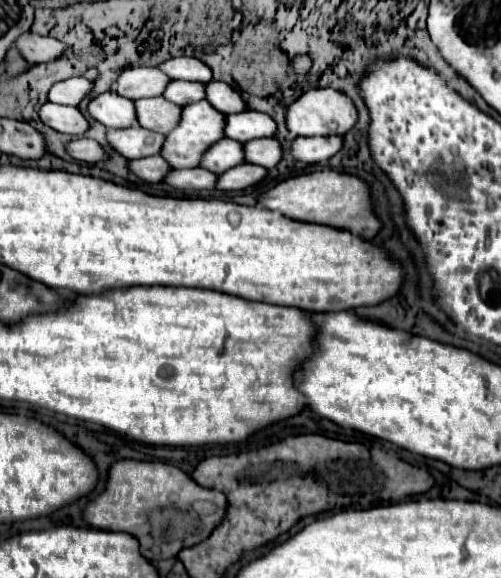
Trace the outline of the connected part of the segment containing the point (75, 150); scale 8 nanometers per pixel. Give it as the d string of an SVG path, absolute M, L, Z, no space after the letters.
M77 138L77 140L67 144L67 150L75 160L83 160L83 162L89 162L89 164L105 162L109 158L107 150L91 138Z

